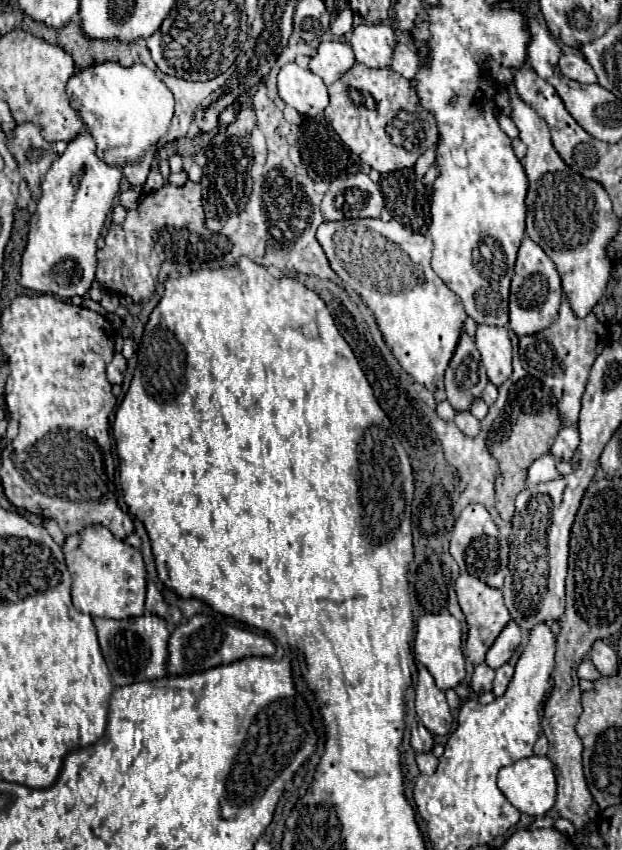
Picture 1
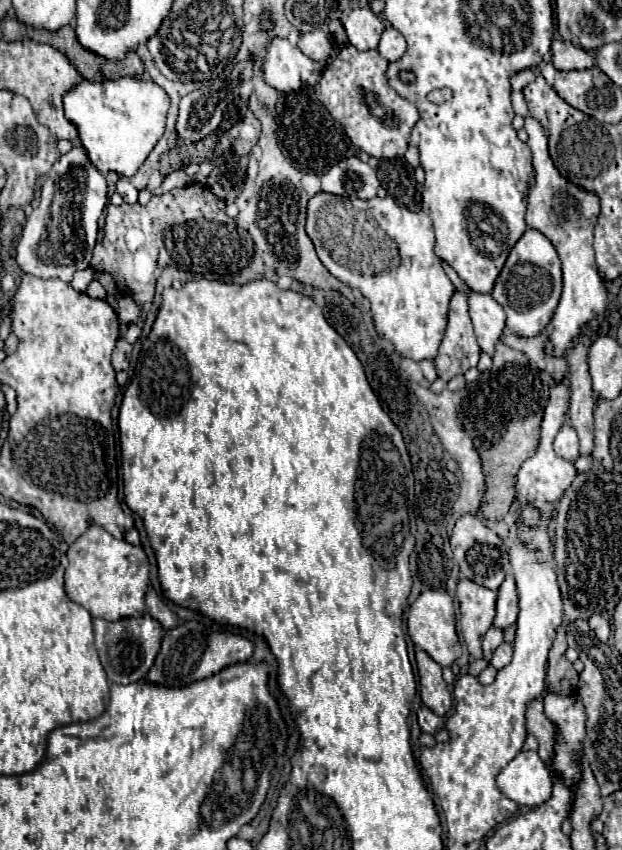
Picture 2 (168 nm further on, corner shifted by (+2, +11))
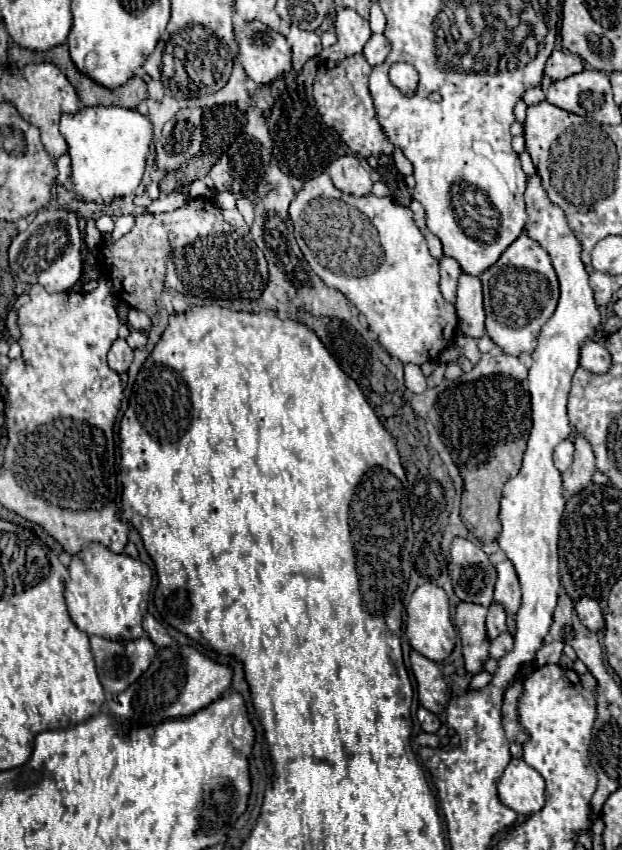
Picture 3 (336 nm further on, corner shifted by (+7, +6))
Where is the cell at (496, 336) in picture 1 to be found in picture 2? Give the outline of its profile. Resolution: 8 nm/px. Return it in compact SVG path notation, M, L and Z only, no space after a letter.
M469 294L469 316L475 326L475 336L481 350L489 356L495 354L495 344L499 342L505 328L505 312L493 300L491 294Z

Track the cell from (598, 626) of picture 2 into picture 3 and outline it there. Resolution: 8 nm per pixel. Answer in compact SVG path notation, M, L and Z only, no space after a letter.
M584 595L584 599L576 601L576 613L578 613L578 619L590 631L598 631L604 625L604 617L602 617L600 605L596 603L596 599L588 599L588 595Z

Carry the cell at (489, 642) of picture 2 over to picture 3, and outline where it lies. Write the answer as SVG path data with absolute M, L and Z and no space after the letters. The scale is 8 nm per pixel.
M496 601L488 607L486 629L488 629L488 637L490 637L490 639L496 639L500 633L506 631L506 611L504 611L504 607L500 607L500 603L496 603Z

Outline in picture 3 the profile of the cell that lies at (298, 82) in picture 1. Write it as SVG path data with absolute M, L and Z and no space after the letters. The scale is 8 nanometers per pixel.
M260 21L244 23L238 31L240 63L246 75L256 83L270 83L290 71L290 45L288 41Z

